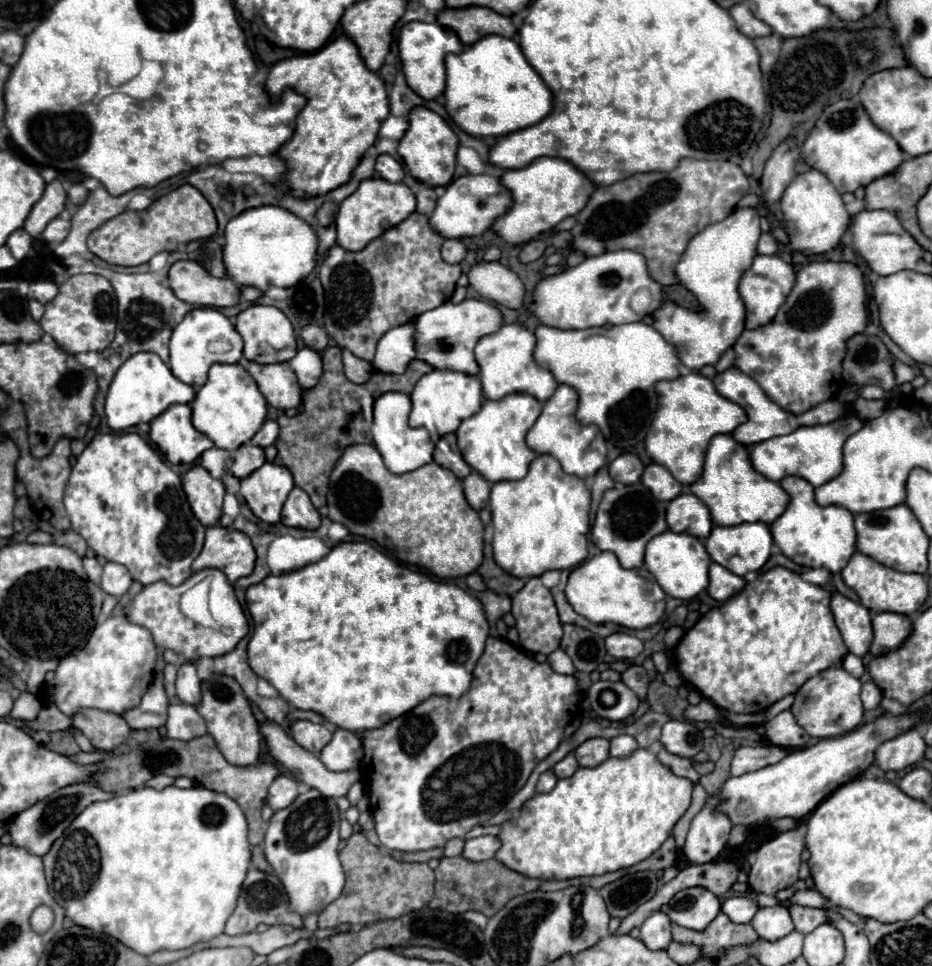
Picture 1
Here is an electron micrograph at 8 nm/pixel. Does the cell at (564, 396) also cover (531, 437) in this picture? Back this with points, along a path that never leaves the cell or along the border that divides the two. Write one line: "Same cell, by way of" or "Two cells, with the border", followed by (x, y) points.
Same cell, by way of (552, 405), (555, 418)

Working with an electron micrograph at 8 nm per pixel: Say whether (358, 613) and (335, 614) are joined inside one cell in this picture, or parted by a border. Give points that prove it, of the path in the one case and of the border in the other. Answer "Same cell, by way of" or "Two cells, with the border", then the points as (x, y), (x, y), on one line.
Same cell, by way of (355, 607)

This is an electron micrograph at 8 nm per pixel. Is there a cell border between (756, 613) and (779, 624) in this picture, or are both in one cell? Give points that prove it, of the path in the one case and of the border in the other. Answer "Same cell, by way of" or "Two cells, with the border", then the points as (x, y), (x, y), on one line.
Same cell, by way of (778, 609)

